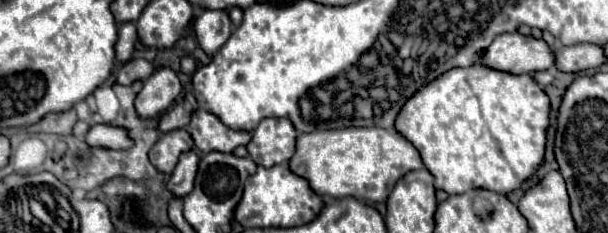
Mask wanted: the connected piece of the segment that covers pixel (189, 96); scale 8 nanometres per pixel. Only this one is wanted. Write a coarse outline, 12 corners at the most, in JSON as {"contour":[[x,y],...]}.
{"contour":[[185,93],[177,107],[161,115],[157,131],[187,127],[197,105],[193,93]]}

